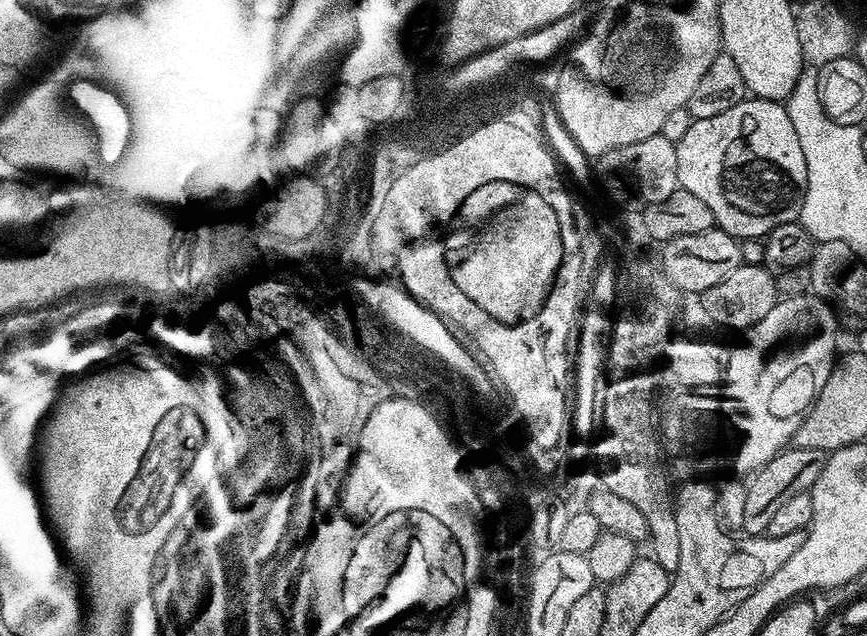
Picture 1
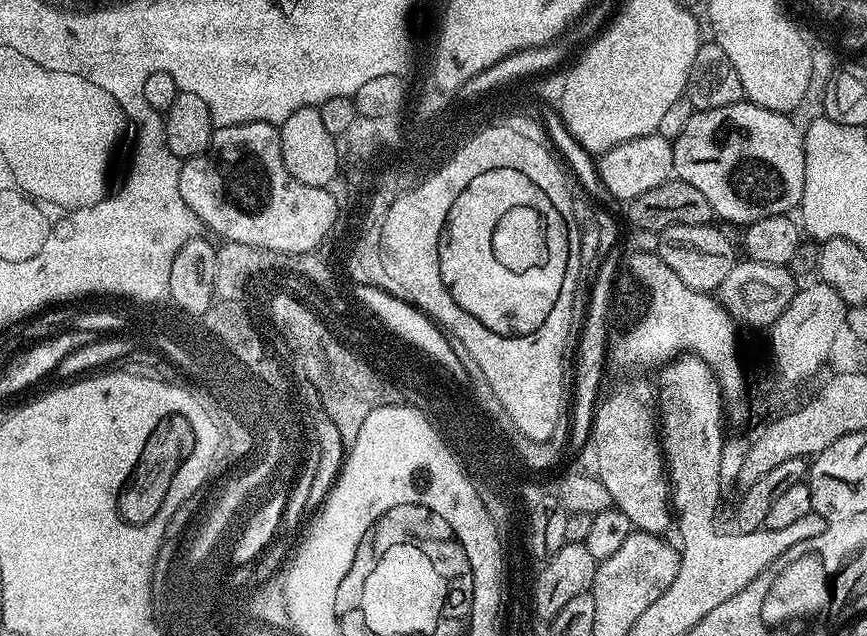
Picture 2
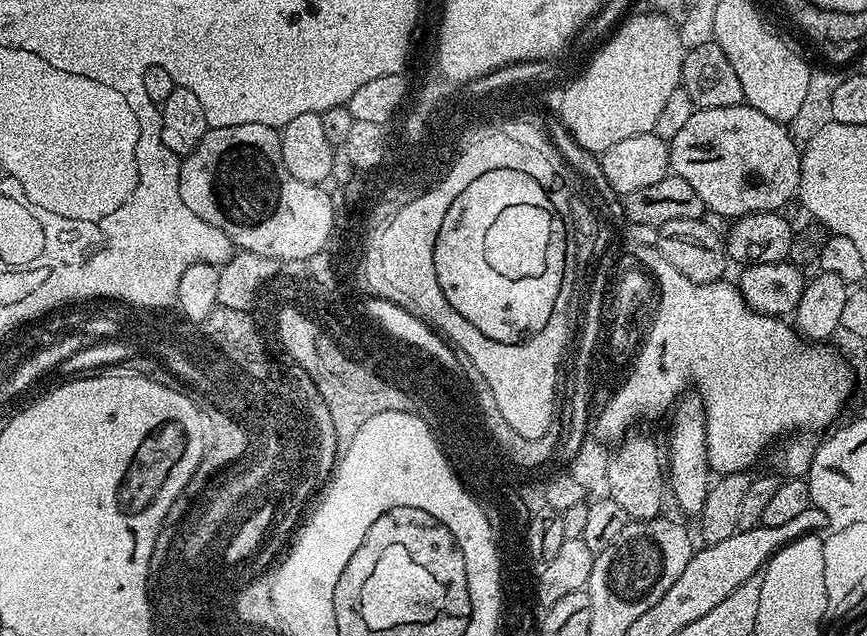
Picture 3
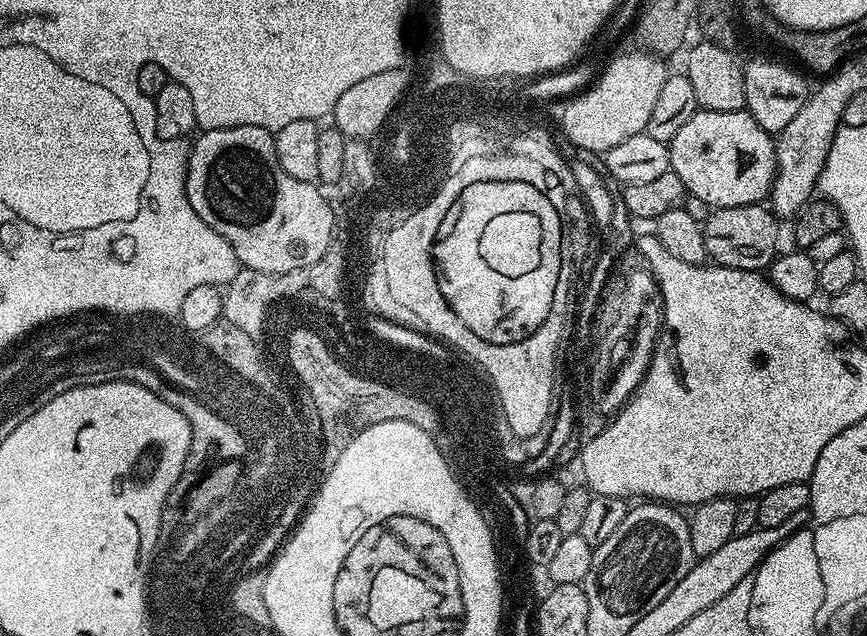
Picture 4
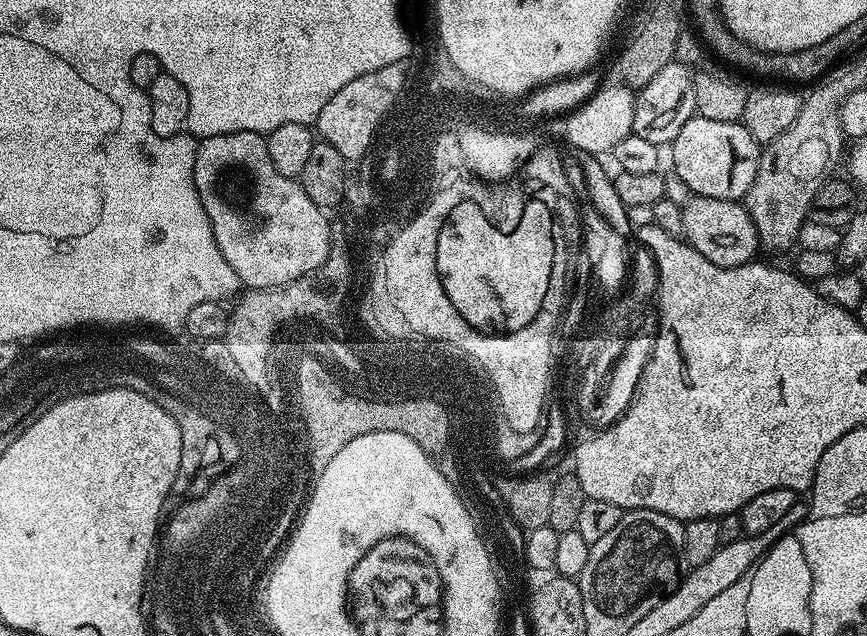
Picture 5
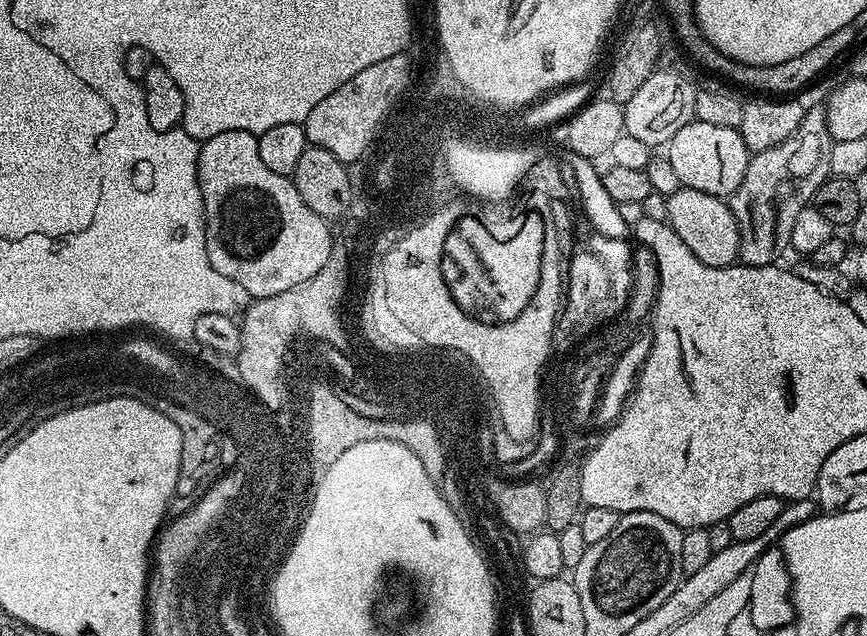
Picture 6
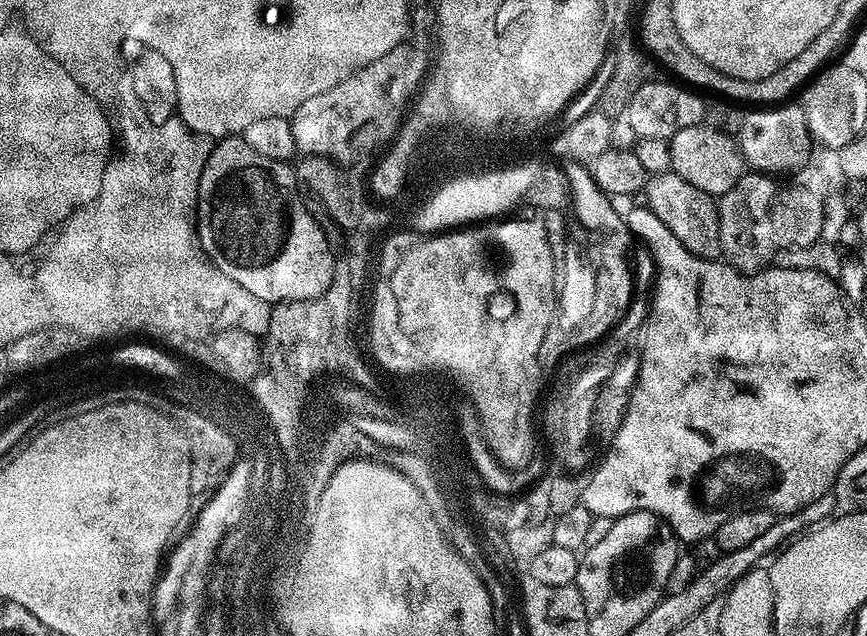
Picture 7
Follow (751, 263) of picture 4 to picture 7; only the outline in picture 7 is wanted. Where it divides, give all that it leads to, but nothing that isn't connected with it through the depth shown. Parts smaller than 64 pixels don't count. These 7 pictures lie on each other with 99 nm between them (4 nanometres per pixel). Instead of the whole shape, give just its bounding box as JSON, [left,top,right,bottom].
[643,170,720,260]

